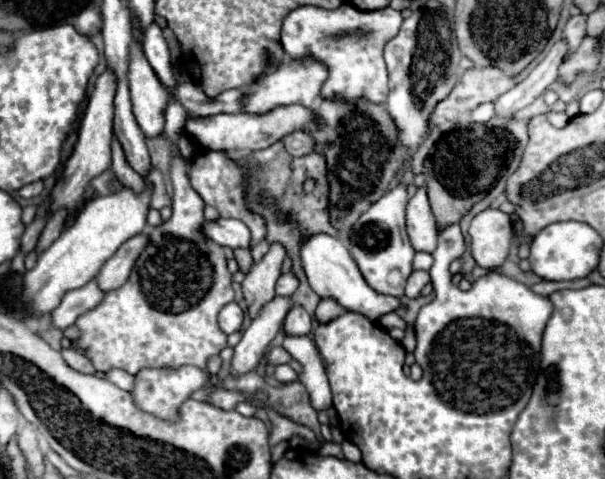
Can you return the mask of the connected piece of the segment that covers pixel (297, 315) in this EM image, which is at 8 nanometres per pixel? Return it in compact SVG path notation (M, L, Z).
M294 306L284 320L284 332L288 336L304 336L310 332L310 322L308 312L302 306Z

